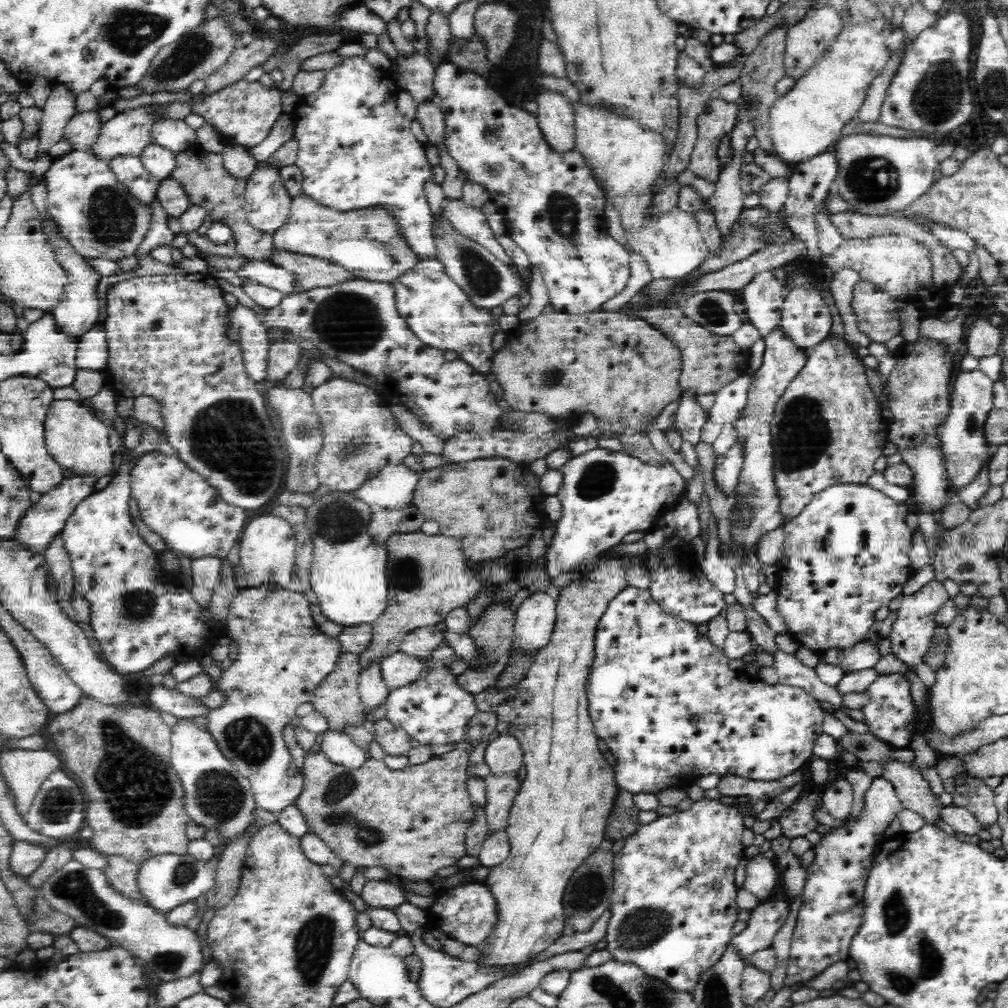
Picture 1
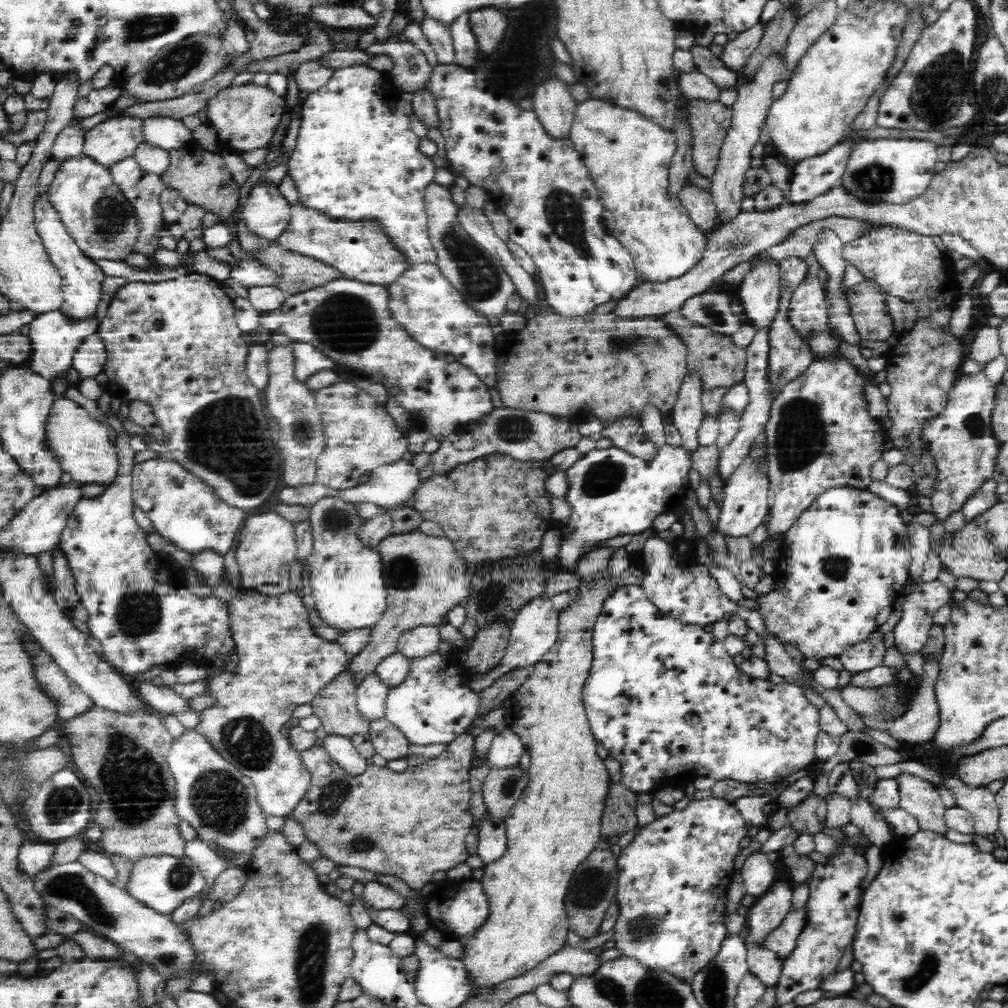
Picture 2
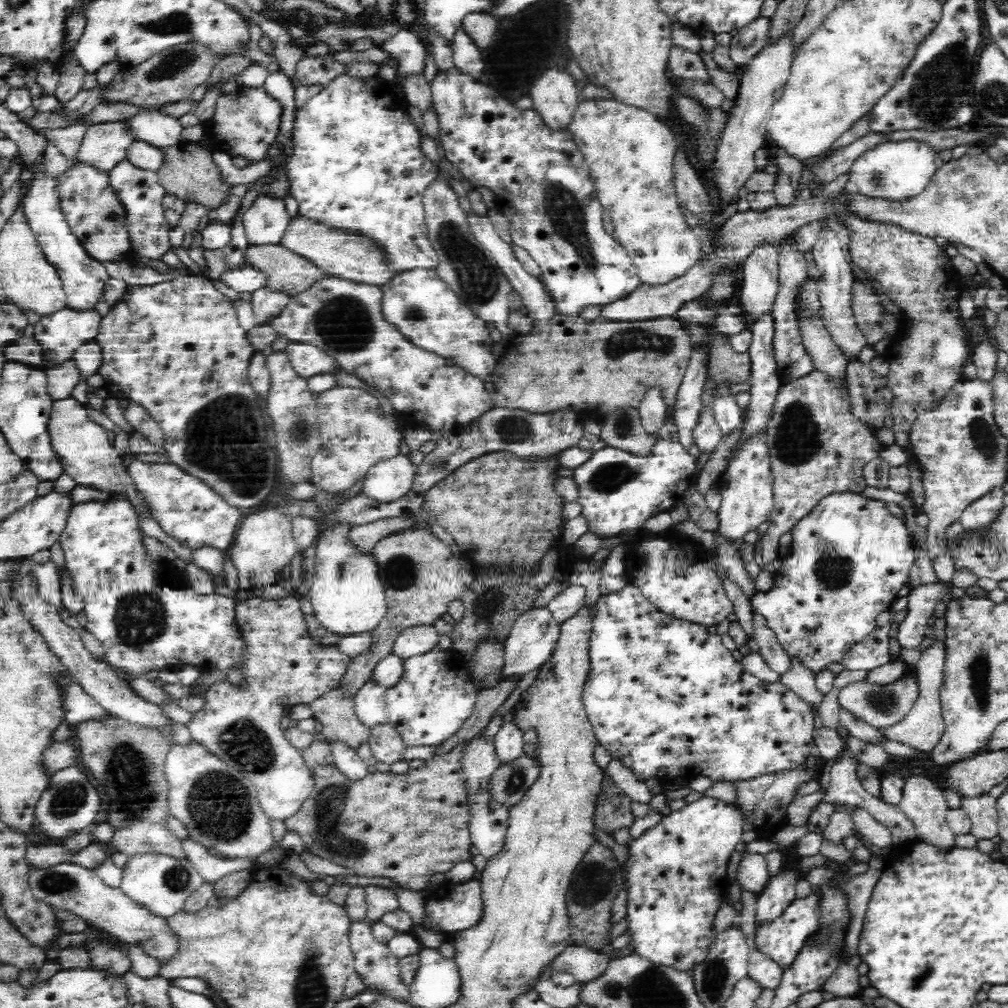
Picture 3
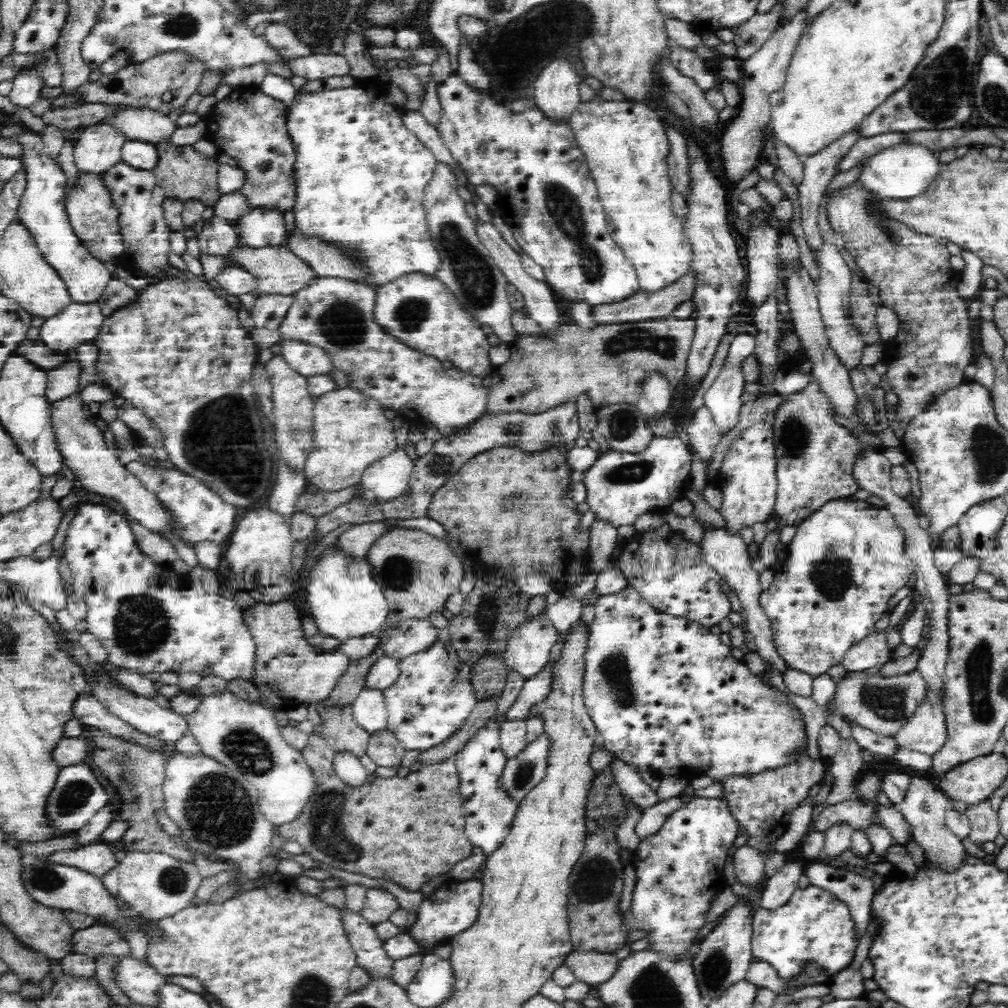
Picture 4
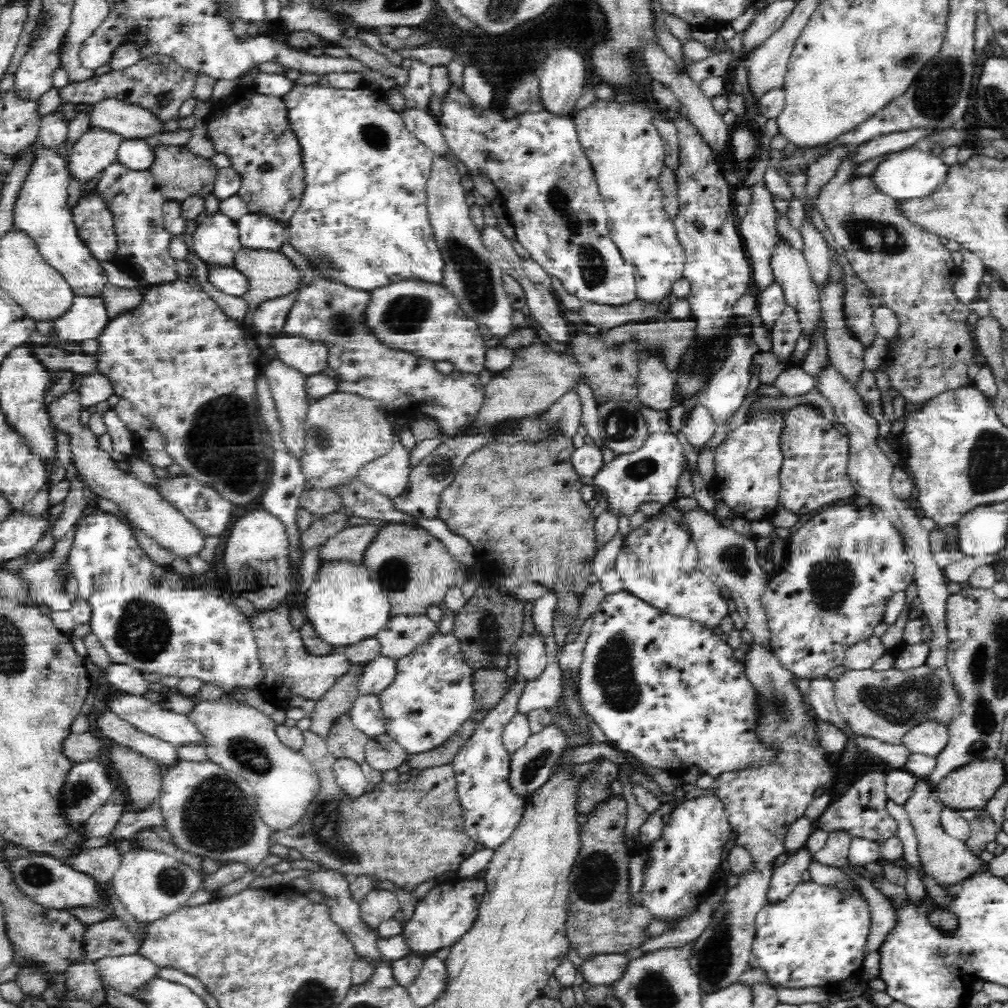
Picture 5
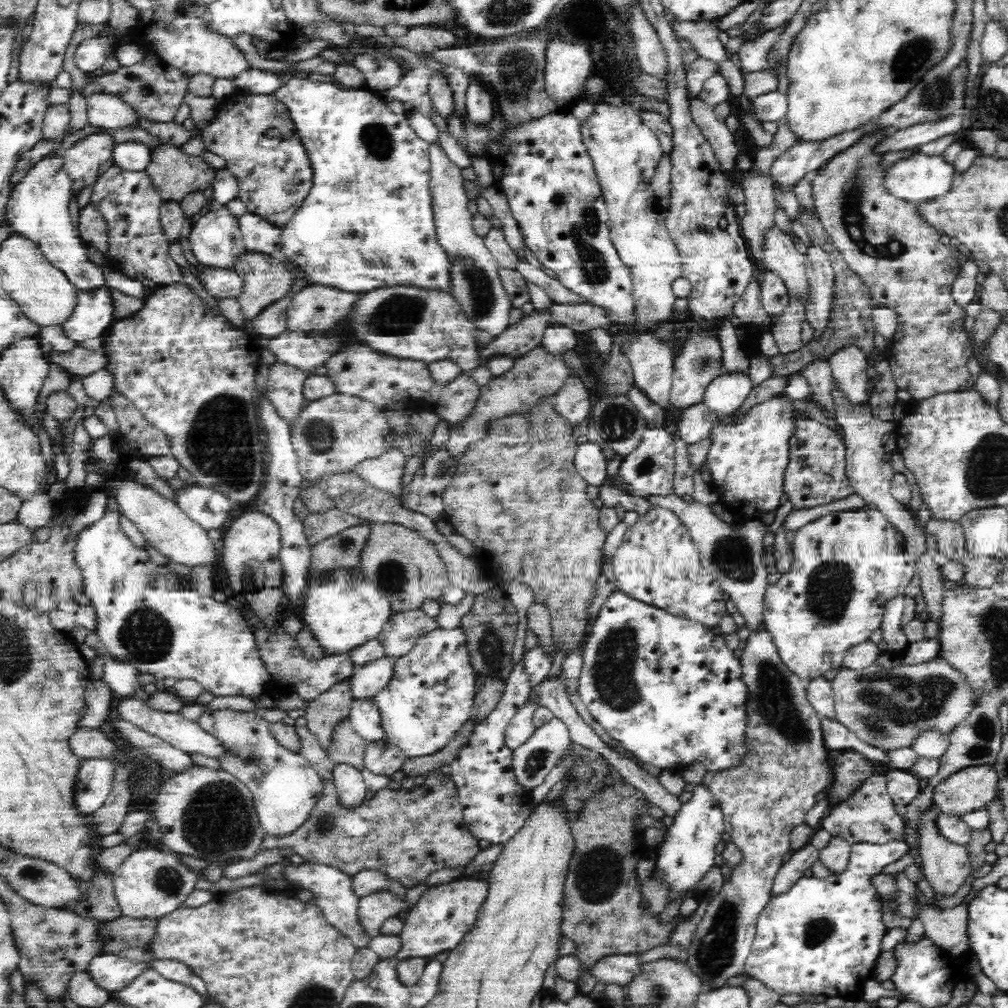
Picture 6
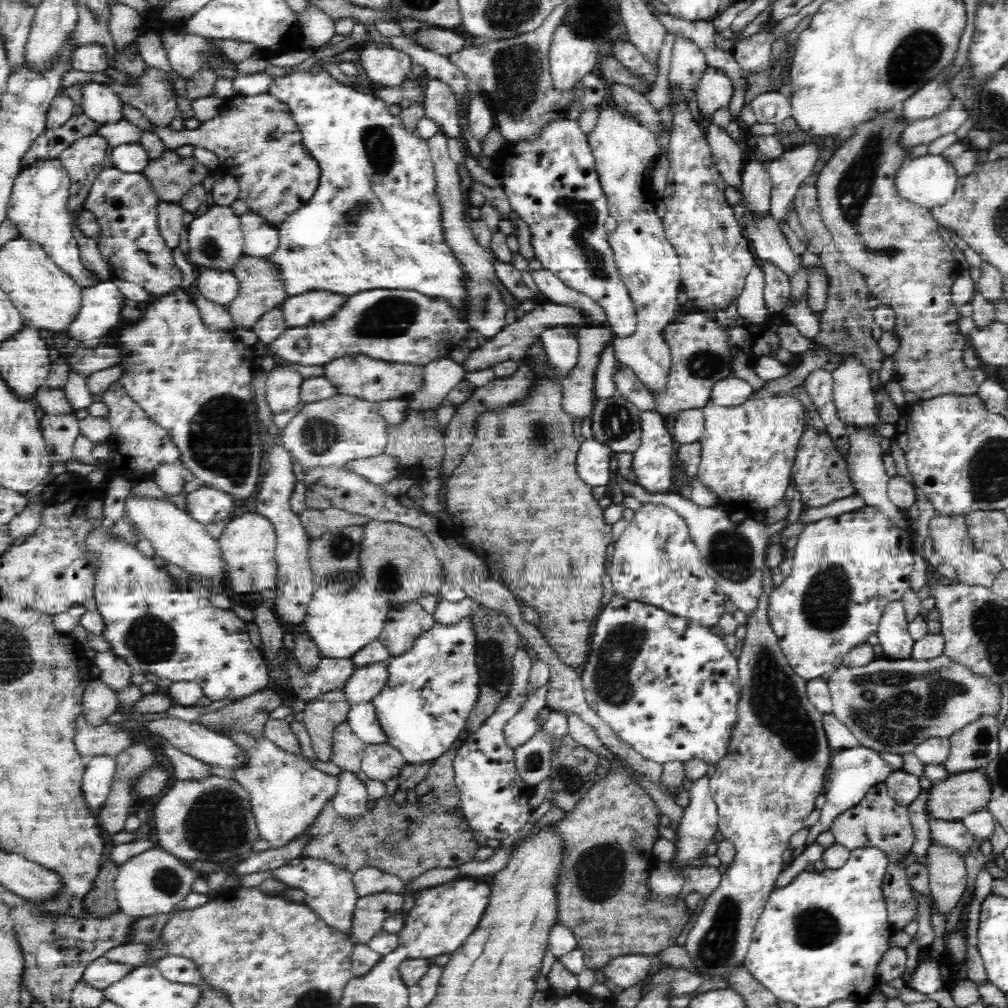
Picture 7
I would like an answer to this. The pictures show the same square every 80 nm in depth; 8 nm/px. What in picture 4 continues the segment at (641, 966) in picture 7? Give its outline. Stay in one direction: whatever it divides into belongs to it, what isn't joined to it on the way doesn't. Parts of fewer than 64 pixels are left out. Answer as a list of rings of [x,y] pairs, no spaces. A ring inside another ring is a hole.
[[[572,950],[565,957],[562,966],[566,966],[574,974],[576,981],[596,986],[610,977],[618,964],[619,961],[612,953]]]

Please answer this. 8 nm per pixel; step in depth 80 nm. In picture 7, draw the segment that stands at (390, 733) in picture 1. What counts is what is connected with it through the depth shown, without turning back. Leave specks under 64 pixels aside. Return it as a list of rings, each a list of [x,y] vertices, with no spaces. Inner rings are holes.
[[[388,742],[368,744],[361,760],[362,771],[366,778],[386,782],[393,776],[398,776],[407,761],[403,754]]]

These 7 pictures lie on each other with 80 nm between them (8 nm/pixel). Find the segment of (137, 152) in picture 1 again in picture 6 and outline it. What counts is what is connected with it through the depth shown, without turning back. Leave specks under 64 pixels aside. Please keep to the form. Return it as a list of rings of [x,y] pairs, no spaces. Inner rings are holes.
[[[94,132],[60,153],[64,168],[72,179],[72,192],[80,193],[82,188],[94,184],[100,166],[112,160],[116,145],[117,142],[108,132]]]

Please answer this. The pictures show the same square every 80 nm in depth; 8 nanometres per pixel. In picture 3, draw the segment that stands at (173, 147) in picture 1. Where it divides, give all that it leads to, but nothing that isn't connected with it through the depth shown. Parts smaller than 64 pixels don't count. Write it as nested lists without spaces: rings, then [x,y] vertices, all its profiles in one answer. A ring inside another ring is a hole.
[[[158,109],[142,111],[126,121],[135,140],[147,142],[156,148],[176,146],[182,142],[182,123]]]

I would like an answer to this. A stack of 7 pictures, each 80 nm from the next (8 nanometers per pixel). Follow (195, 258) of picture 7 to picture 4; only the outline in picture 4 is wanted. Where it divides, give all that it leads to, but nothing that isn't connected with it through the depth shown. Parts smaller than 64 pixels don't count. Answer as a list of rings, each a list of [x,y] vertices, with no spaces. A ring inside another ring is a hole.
[[[217,217],[207,220],[202,232],[195,237],[199,242],[201,254],[226,256],[236,244],[236,230],[233,222]]]

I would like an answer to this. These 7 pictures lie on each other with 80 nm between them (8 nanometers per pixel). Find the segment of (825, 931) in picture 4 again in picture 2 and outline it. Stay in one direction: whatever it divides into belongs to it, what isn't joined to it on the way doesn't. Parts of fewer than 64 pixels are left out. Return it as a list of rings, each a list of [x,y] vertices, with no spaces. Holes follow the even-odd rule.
[[[805,907],[800,908],[798,912],[791,911],[783,920],[782,926],[776,927],[763,941],[764,948],[776,954],[780,961],[789,958],[807,921],[809,921],[809,916],[806,915]]]

